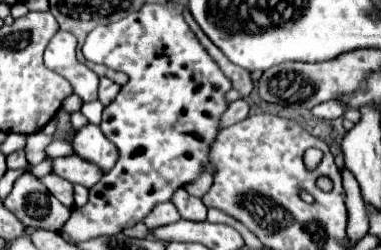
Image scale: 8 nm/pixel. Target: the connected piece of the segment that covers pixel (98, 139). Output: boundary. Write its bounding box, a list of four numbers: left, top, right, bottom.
[73,124,119,172]

